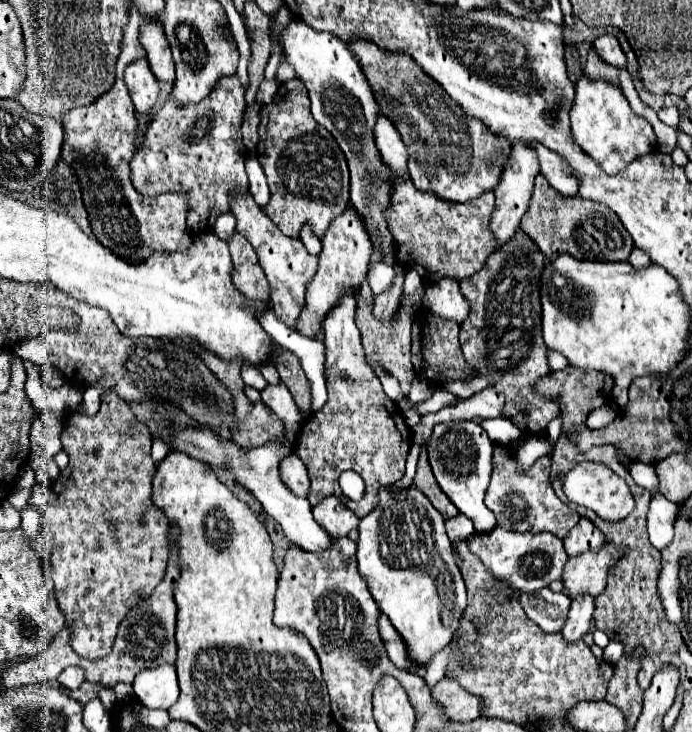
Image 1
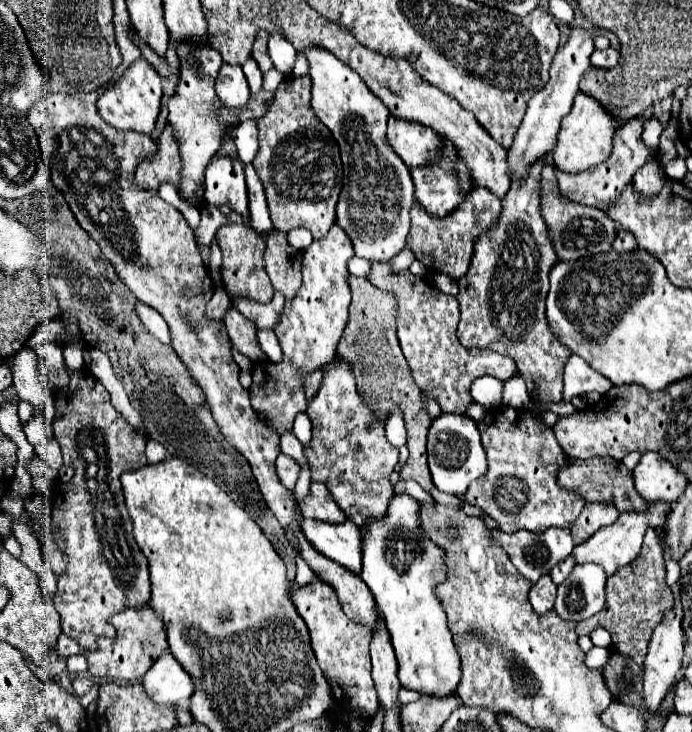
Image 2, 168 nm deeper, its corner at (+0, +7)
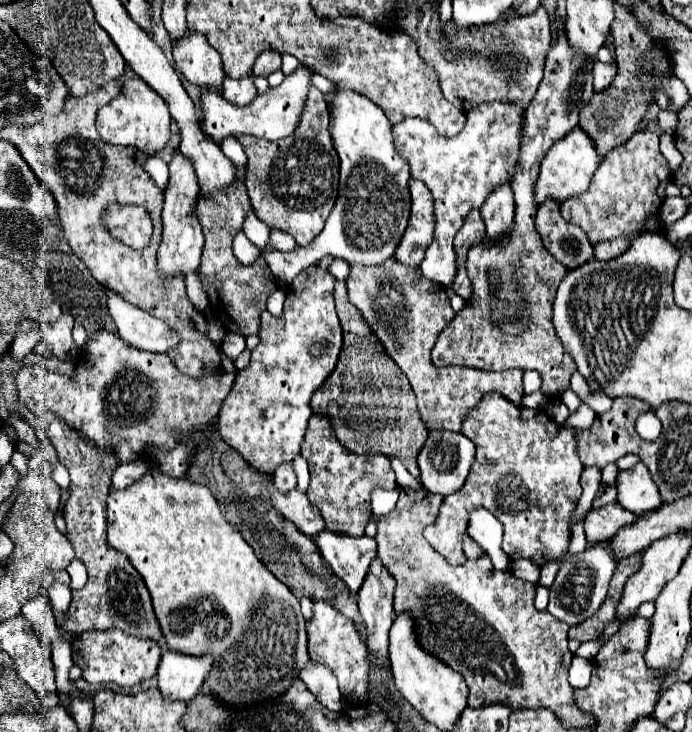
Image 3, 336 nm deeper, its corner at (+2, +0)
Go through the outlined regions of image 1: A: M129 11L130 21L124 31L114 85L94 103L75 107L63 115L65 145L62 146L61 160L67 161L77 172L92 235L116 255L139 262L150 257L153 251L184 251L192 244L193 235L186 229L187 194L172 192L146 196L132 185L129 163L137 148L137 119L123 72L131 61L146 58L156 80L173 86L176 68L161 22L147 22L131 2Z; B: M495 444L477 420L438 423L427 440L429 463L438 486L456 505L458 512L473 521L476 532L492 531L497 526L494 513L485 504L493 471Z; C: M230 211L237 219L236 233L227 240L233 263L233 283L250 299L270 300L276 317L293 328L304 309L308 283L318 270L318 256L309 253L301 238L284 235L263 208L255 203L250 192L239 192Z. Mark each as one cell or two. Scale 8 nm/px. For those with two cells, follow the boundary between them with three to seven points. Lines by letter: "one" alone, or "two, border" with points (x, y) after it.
A: two, border (147, 22), (140, 28), (140, 41), (145, 57)
B: one
C: two, border (236, 232), (239, 232), (251, 244), (257, 255), (259, 265), (268, 283), (269, 299)

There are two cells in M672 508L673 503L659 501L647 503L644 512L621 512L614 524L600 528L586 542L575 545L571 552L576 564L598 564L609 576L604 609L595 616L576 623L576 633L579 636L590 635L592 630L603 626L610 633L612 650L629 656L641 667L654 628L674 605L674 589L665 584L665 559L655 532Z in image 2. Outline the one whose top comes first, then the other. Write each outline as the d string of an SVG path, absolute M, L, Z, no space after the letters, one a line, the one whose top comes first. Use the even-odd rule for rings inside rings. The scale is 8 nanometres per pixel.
M659 501L647 503L647 509L644 512L630 511L619 513L614 524L600 528L586 542L575 545L571 553L574 555L576 564L598 564L601 568L605 569L607 576L612 576L619 568L636 562L643 545L646 529L658 529L661 527L672 508L673 503Z
M646 529L636 562L619 568L608 577L604 609L595 616L576 623L576 633L579 636L590 635L592 630L603 626L610 633L612 650L629 656L642 667L654 628L674 605L674 589L666 586L665 575L665 559L658 536L655 529Z

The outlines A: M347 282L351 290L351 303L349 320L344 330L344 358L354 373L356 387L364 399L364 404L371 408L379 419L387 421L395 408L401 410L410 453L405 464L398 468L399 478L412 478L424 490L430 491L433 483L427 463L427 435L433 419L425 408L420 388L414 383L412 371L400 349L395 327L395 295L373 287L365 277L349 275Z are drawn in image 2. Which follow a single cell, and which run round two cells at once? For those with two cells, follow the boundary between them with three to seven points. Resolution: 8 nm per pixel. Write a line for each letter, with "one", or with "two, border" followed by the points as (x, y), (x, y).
A: one

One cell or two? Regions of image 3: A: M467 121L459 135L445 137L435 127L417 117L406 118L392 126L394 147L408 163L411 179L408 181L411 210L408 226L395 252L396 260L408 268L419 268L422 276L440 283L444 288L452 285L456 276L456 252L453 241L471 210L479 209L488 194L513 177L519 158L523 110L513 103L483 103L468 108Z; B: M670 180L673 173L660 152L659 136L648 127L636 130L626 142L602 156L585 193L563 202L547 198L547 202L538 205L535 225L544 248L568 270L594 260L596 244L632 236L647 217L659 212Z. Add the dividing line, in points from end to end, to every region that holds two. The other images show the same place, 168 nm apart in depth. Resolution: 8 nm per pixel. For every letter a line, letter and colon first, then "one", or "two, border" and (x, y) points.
A: two, border (411, 177), (418, 178), (425, 185), (434, 202), (432, 240), (425, 248), (419, 267)
B: two, border (559, 202), (558, 208), (560, 213), (567, 220), (578, 225), (594, 245)

